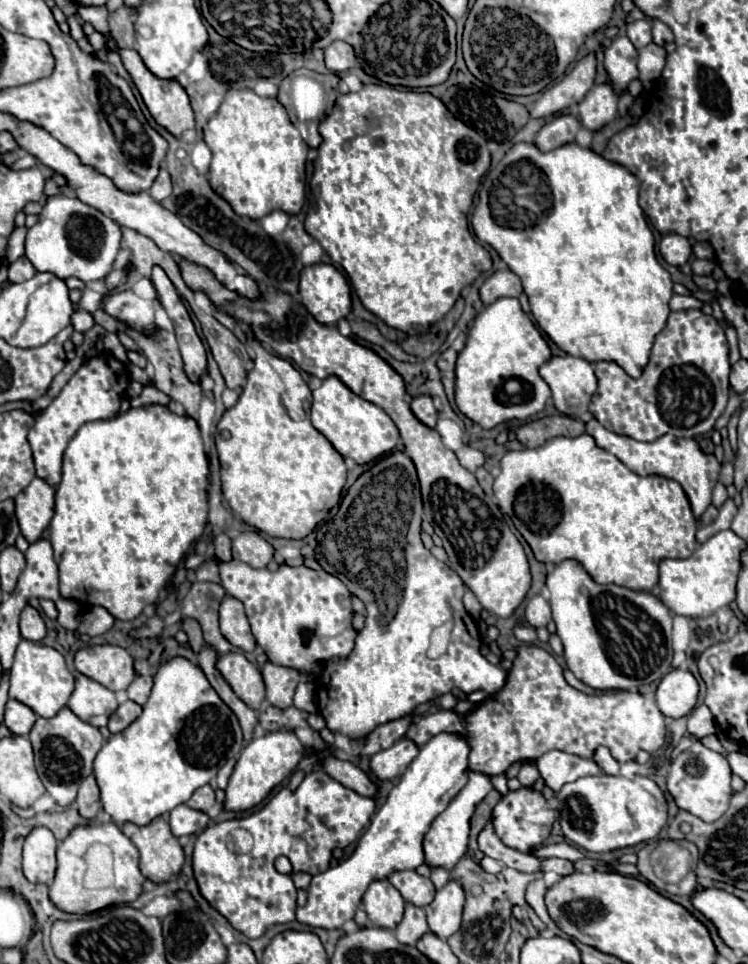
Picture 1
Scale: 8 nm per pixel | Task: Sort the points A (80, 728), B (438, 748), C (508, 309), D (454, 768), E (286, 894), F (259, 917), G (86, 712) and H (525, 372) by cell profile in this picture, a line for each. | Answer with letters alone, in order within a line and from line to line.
A
B D
C H
E F
G

